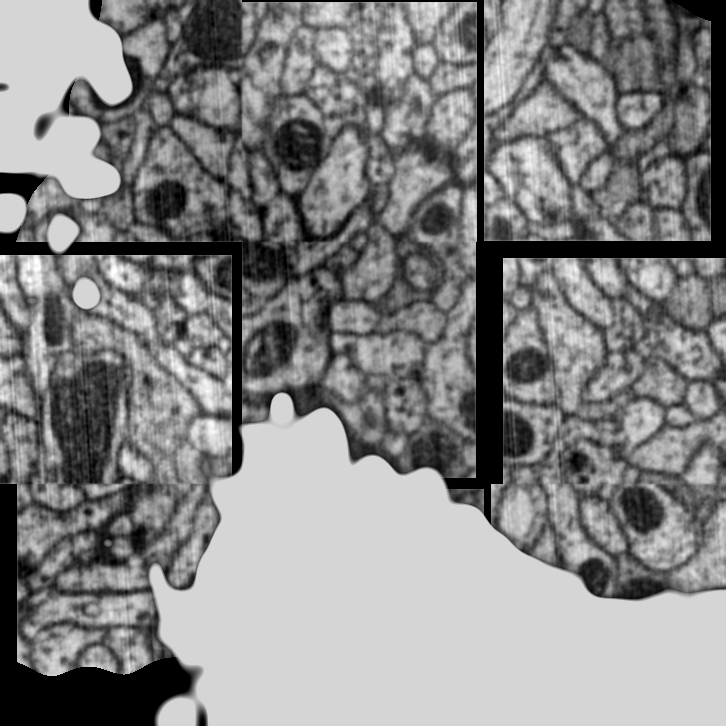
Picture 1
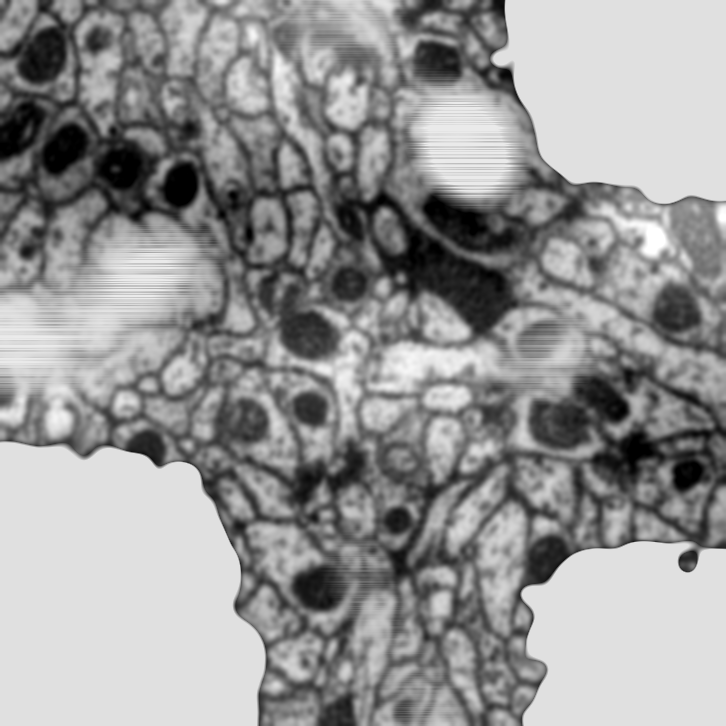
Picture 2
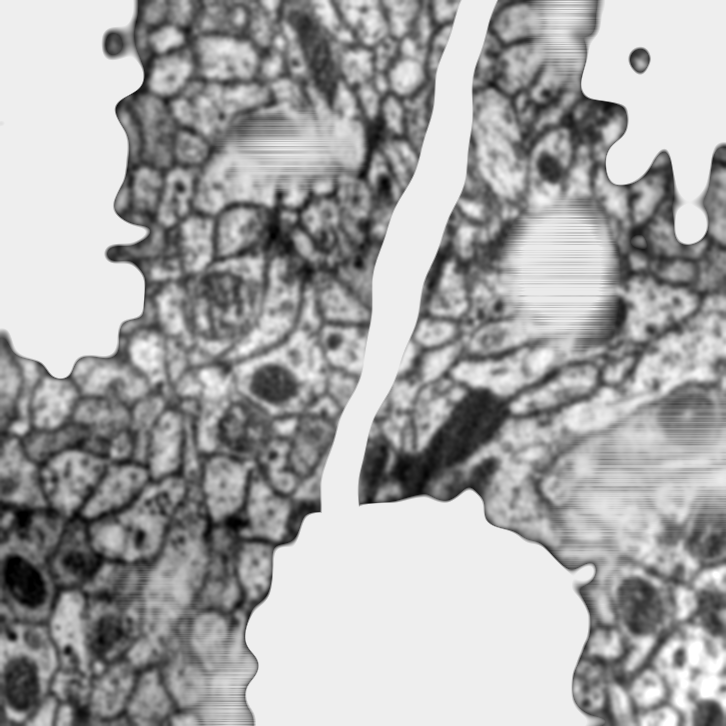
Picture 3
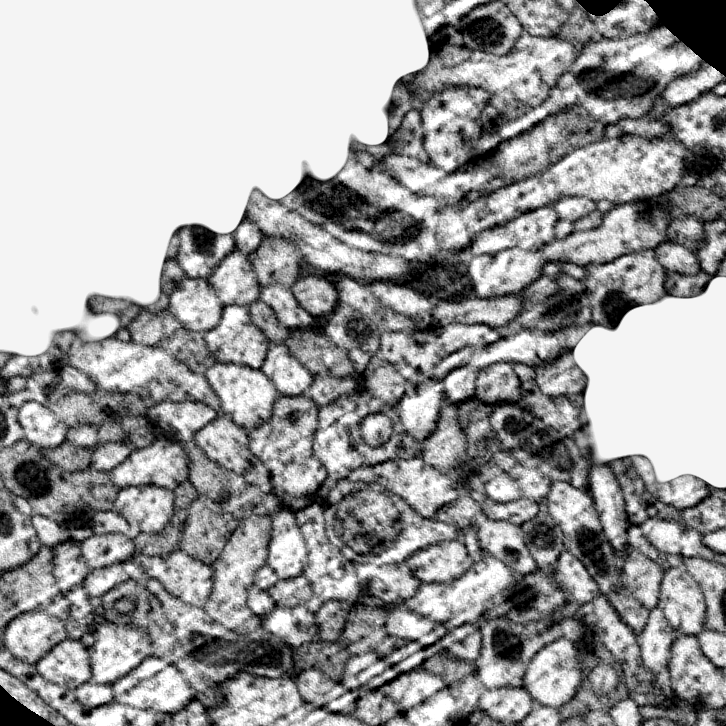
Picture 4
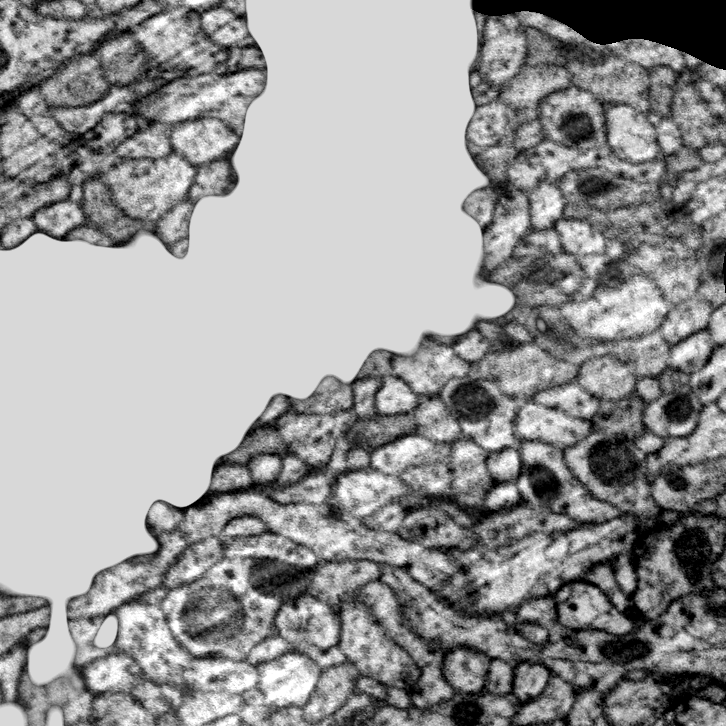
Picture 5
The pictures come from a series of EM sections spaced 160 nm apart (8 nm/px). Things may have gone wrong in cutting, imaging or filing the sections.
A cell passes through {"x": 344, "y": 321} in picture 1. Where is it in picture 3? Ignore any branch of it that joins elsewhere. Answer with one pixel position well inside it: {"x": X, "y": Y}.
{"x": 430, "y": 333}

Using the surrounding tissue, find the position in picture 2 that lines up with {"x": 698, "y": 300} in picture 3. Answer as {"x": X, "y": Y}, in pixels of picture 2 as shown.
{"x": 702, "y": 420}

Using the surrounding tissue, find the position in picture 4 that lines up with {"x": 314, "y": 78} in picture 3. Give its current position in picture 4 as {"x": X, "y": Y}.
{"x": 603, "y": 595}

